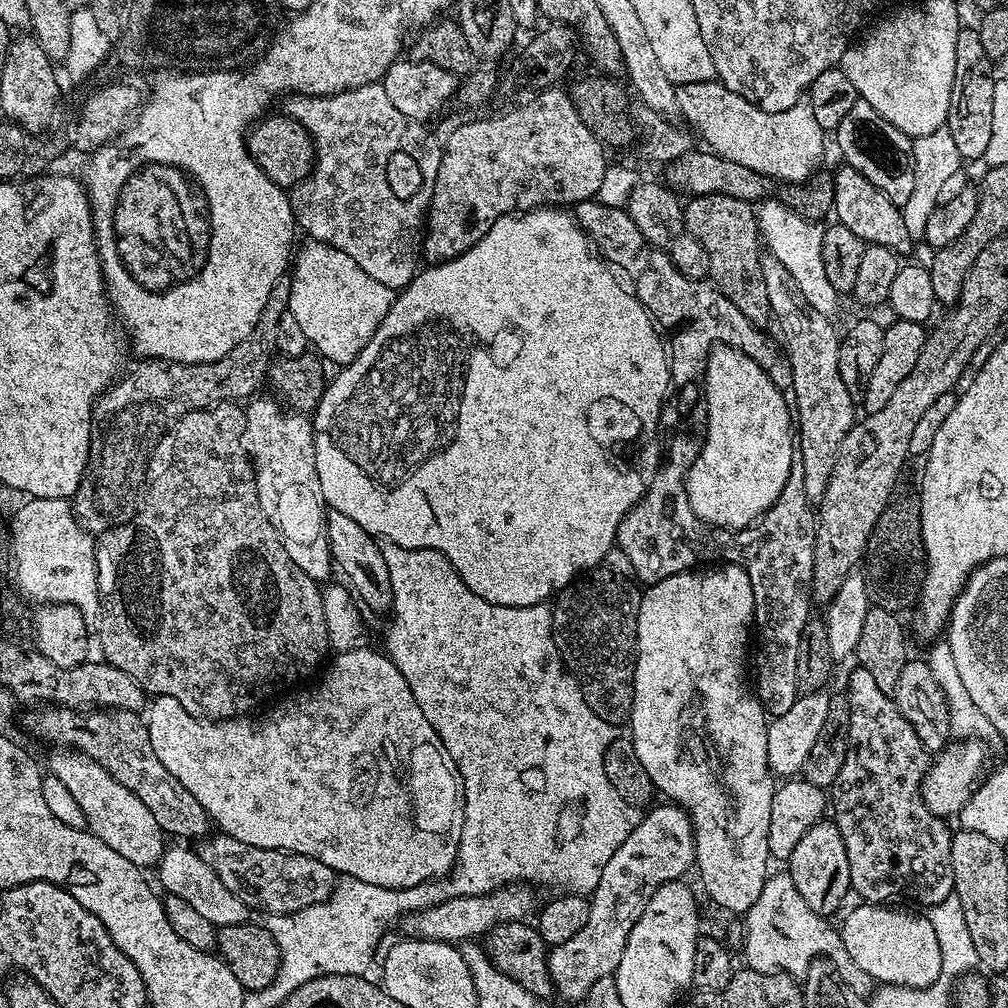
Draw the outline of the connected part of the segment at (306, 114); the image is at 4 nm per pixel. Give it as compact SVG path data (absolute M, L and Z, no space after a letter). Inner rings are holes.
M377 82L375 84L367 84L366 86L358 86L354 90L346 90L339 92L333 96L301 96L299 94L292 94L283 101L284 108L282 108L283 115L297 120L304 129L311 134L312 141L316 147L316 162L312 166L312 172L307 176L301 184L296 185L291 189L290 199L292 201L292 213L296 219L297 229L301 233L305 232L305 237L314 239L320 244L329 244L331 248L342 250L342 254L350 254L350 258L354 258L354 262L358 266L362 266L362 270L366 270L366 274L370 274L370 278L374 278L374 282L382 282L382 286L393 290L405 288L411 280L416 277L418 265L416 259L422 256L422 241L426 235L426 217L428 214L428 203L432 200L434 194L434 178L438 178L438 162L440 161L440 154L442 151L441 141L435 140L430 133L427 132L425 125L419 120L411 120L406 118L406 114L402 114L390 102L390 97L386 95L383 83ZM396 155L404 156L405 160L410 162L414 168L414 172L420 185L417 186L416 192L420 196L399 196L396 193L396 188L392 185L392 180L388 177L388 167L392 164L392 159Z

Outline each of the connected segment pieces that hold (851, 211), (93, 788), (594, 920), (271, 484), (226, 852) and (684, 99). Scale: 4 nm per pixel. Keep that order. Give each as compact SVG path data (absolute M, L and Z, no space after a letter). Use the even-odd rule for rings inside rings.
M840 166L831 181L832 208L839 224L846 226L846 230L854 230L854 234L858 234L858 238L862 238L865 245L886 246L893 248L897 254L905 254L904 252L911 250L914 238L906 230L903 211L894 202L890 202L890 198L886 198L886 194L882 194L878 186L862 178L858 170L847 166Z
M52 750L48 756L47 771L70 790L78 806L82 806L87 831L97 836L110 850L118 850L122 858L141 870L159 865L166 847L166 833L154 822L154 814L142 806L142 802L122 782L112 777L98 762L75 750Z
M671 802L663 803L649 807L641 815L640 821L634 826L626 842L622 842L622 846L614 850L614 858L606 862L606 870L602 870L602 878L598 878L598 886L590 896L590 918L586 918L586 926L582 926L582 930L578 930L578 934L574 934L570 942L557 944L549 951L548 965L552 975L552 987L557 997L583 1001L588 995L590 986L594 986L598 978L613 975L626 950L630 930L634 930L638 918L642 918L642 910L646 910L646 902L654 898L654 890L658 890L671 880L687 877L688 868L690 872L695 865L696 836L692 832L691 818L680 805Z
M271 395L259 396L249 399L244 408L244 442L256 473L258 502L290 554L290 562L311 580L327 581L334 565L326 534L326 505L318 482L316 429L313 421L304 417L307 415L281 406Z
M209 834L197 844L200 845L195 845L194 850L198 858L202 858L202 862L206 862L206 866L210 866L214 874L218 874L218 878L222 878L222 886L226 886L226 890L237 896L248 909L256 911L257 908L261 914L290 914L292 911L302 910L303 907L326 902L338 881L338 873L326 866L326 862L318 862L318 858L310 858L306 854L283 852L281 848L250 846L246 842L238 842L238 838L223 834Z
M717 79L677 84L676 97L679 115L692 120L691 131L698 136L700 132L708 143L705 145L714 146L717 156L746 166L746 170L754 170L769 181L785 180L791 186L803 185L824 156L826 132L818 126L814 110L806 102L790 106L790 110L763 112L757 104L734 94L734 90Z

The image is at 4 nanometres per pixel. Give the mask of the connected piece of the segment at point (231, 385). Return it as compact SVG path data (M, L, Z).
M278 286L266 298L266 306L250 334L230 354L218 358L214 362L201 364L174 364L167 360L149 359L123 378L117 379L107 390L96 397L92 406L92 421L90 422L90 444L88 445L88 461L82 474L82 482L78 490L70 498L72 512L77 522L91 534L109 532L120 524L125 524L140 508L141 496L146 482L140 479L140 464L132 464L132 460L144 460L148 457L148 448L152 448L152 440L157 434L167 432L177 420L182 419L187 412L202 412L225 402L244 402L257 391L260 383L265 383L270 372L270 365L277 355L278 318L288 310L288 289Z

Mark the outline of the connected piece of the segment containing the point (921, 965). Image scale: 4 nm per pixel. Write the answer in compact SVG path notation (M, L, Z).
M858 904L840 925L847 953L880 984L928 988L941 974L942 956L934 928L925 913L892 908L890 904Z

